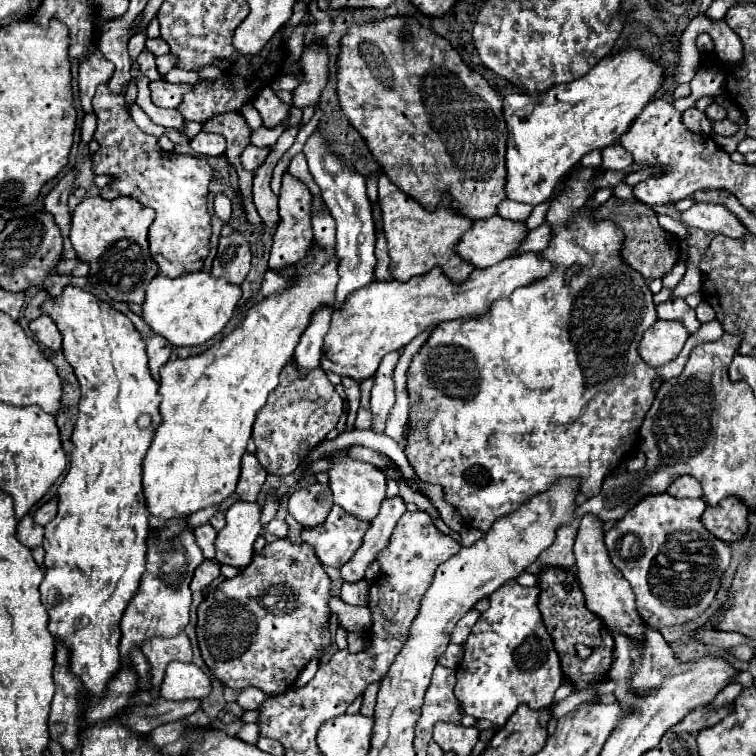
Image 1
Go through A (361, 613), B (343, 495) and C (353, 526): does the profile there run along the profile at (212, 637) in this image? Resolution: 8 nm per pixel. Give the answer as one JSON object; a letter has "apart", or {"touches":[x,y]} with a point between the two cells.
{"A":{"touches":[327,604]},"B":"apart","C":{"touches":[314,552]}}

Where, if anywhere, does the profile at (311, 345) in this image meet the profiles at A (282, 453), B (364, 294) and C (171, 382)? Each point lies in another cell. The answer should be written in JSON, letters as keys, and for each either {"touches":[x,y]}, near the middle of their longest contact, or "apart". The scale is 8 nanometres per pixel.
{"A":{"touches":[300,370]},"B":{"touches":[323,338]},"C":{"touches":[307,325]}}

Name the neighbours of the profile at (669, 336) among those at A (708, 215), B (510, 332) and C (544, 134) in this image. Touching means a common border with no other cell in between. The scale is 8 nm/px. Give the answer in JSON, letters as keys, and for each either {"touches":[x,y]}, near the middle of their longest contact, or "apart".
{"A":"apart","B":{"touches":[640,338]},"C":"apart"}

